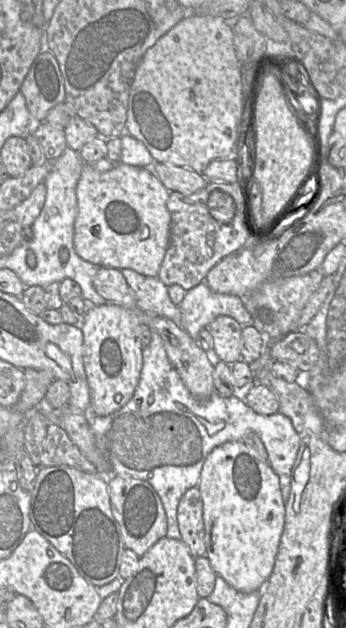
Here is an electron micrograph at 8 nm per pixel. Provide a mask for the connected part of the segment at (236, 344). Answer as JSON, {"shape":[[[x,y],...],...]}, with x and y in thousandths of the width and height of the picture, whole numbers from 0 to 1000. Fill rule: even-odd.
{"shape":[[[653,502],[624,505],[598,519],[616,538],[624,565],[659,581],[671,581],[699,572],[697,535],[702,521],[676,506]]]}

